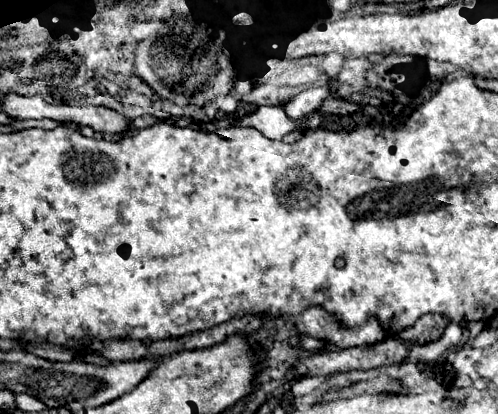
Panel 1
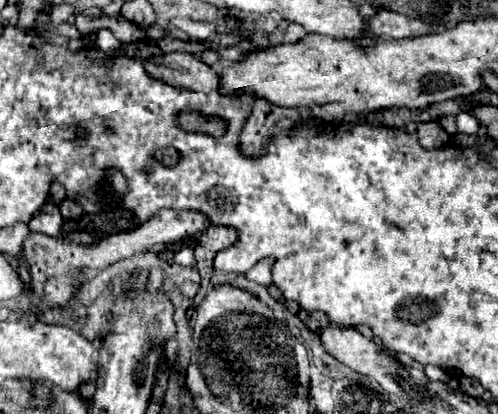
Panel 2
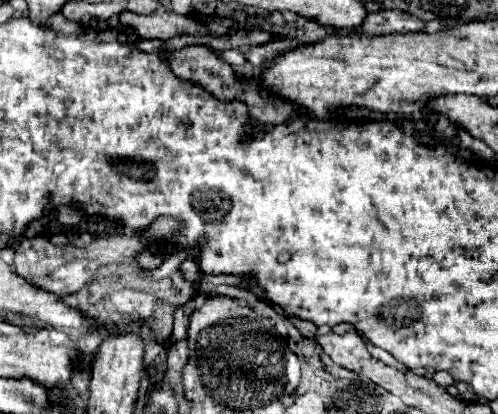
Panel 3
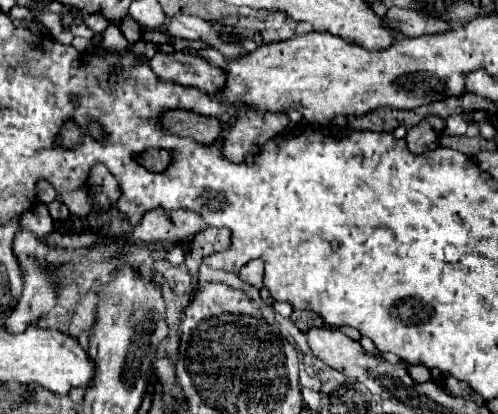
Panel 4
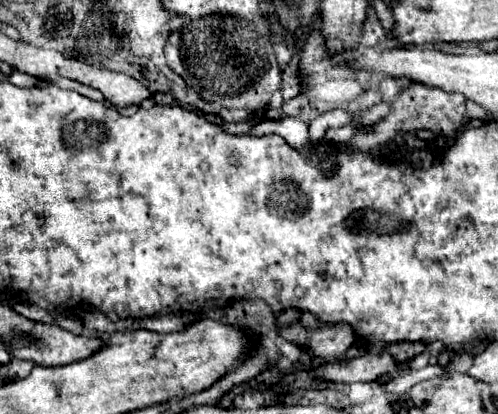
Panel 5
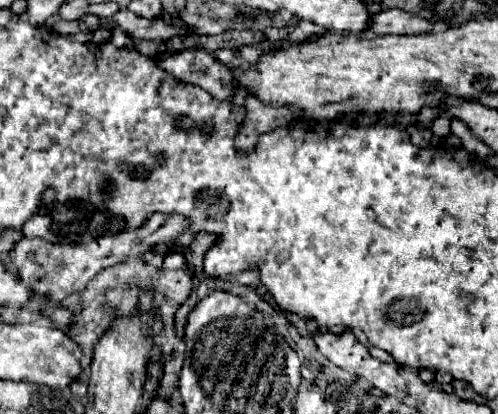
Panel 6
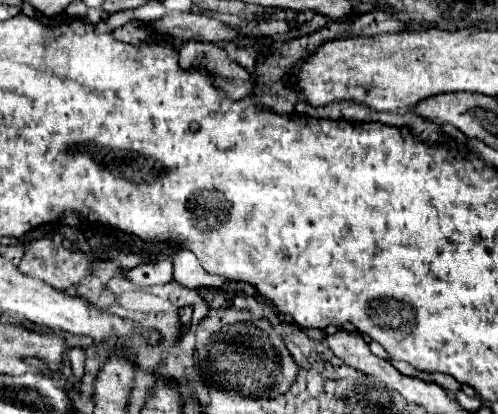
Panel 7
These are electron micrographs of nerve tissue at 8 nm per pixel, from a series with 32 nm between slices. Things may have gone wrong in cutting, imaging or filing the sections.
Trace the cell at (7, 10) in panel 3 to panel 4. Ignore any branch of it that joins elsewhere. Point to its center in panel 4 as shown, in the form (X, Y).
(3, 27)

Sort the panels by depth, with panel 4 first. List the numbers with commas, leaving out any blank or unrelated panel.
4, 2, 6, 3, 5, 7, 1

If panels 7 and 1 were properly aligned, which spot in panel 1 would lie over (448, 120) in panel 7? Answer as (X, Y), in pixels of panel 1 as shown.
(110, 369)

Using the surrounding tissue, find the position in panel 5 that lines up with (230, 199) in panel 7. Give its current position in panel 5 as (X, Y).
(269, 211)

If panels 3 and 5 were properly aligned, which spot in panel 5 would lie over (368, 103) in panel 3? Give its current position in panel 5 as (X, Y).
(155, 334)

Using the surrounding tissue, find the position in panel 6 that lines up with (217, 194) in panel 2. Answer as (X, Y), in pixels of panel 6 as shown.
(207, 196)

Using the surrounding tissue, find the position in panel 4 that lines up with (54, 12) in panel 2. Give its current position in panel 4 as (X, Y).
(64, 10)

